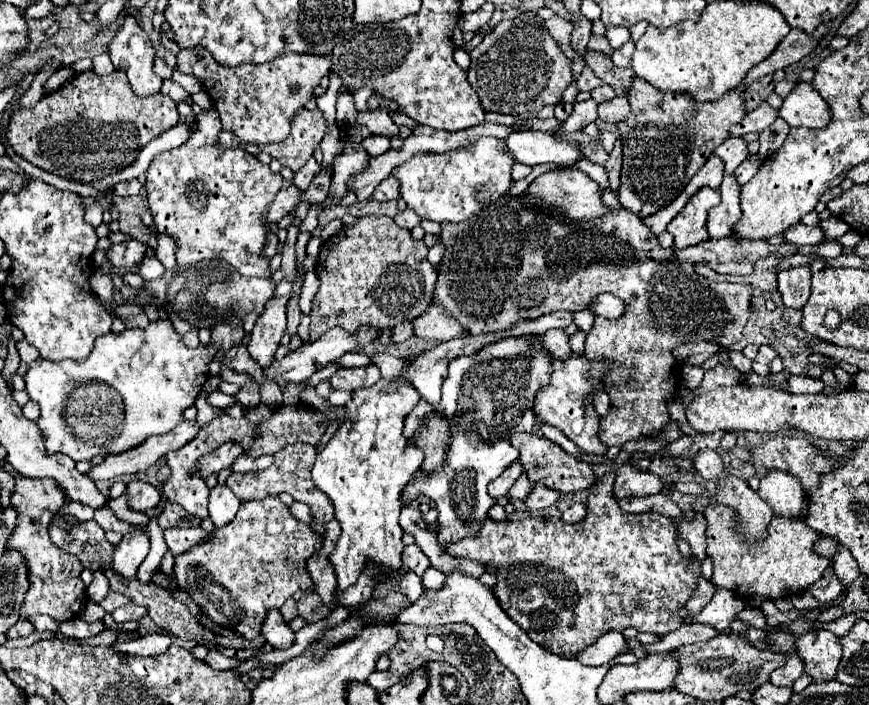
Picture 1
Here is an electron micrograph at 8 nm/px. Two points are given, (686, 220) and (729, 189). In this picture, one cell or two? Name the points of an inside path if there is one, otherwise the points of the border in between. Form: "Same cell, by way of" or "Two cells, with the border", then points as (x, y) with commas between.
Two cells, with the border (710, 238), (706, 222), (709, 209), (712, 209), (713, 207), (716, 207), (717, 205), (719, 205), (719, 203), (721, 203), (721, 194), (719, 190)

